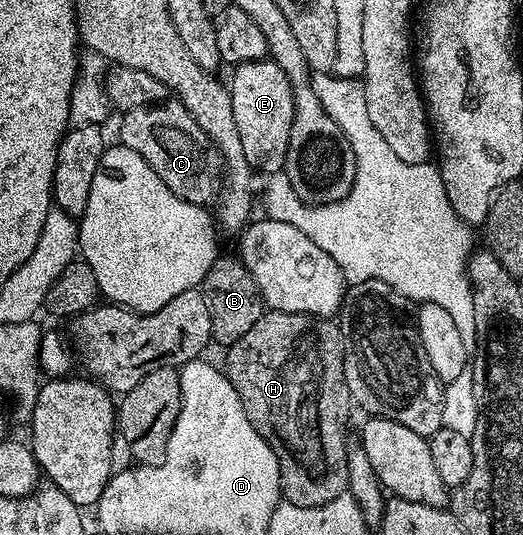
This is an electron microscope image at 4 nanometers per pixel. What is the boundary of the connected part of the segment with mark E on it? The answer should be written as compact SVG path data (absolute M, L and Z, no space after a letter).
M269 58L239 63L233 68L234 76L228 79L230 96L232 97L232 117L236 117L236 129L240 133L240 145L244 145L244 157L248 165L255 171L278 173L285 168L288 141L292 137L292 121L294 120L294 87L290 78Z

